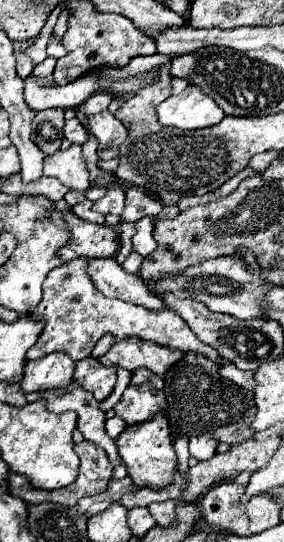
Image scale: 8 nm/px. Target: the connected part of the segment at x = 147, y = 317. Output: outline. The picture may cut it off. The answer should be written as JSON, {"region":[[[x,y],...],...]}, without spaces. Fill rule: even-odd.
{"region":[[[88,258],[70,260],[64,266],[54,268],[48,274],[48,278],[44,282],[44,298],[38,304],[38,308],[32,312],[34,318],[40,318],[40,320],[44,318],[46,326],[44,326],[38,342],[28,350],[28,360],[38,360],[50,352],[64,352],[72,360],[84,360],[90,356],[94,344],[104,334],[112,334],[116,338],[116,342],[136,336],[144,342],[154,342],[164,348],[202,354],[202,356],[210,358],[212,362],[216,362],[218,366],[224,364],[220,354],[214,348],[202,344],[192,334],[188,324],[174,310],[168,310],[168,308],[148,310],[144,306],[126,304],[122,300],[104,298],[100,292],[96,292],[90,276],[86,274],[86,264],[88,264]]]}

